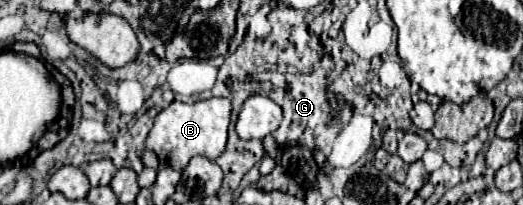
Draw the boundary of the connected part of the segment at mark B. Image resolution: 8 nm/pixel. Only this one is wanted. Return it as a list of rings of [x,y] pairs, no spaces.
[[[211,97],[207,101],[197,103],[181,103],[173,101],[165,109],[161,109],[155,117],[155,125],[147,135],[145,147],[155,151],[161,165],[171,165],[173,169],[183,171],[191,157],[203,155],[211,161],[223,153],[227,143],[227,127],[231,115],[231,101],[227,97]]]

